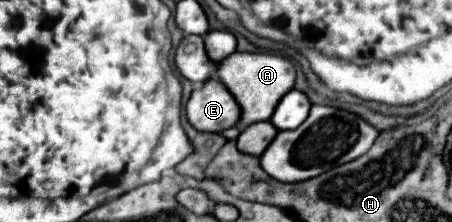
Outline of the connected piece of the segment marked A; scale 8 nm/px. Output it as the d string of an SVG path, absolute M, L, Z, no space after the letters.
M234 52L226 58L224 64L218 66L218 76L240 106L237 127L244 129L253 123L269 120L284 94L294 88L296 70L278 54Z

